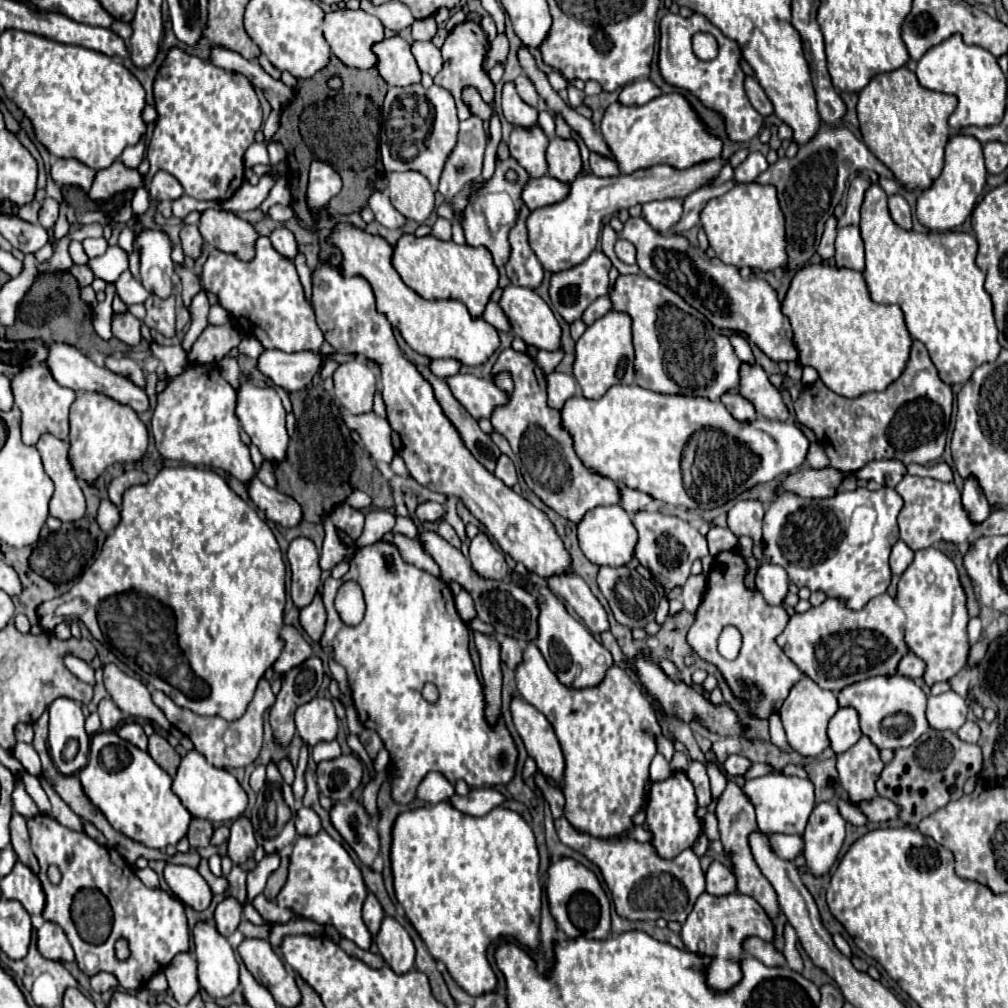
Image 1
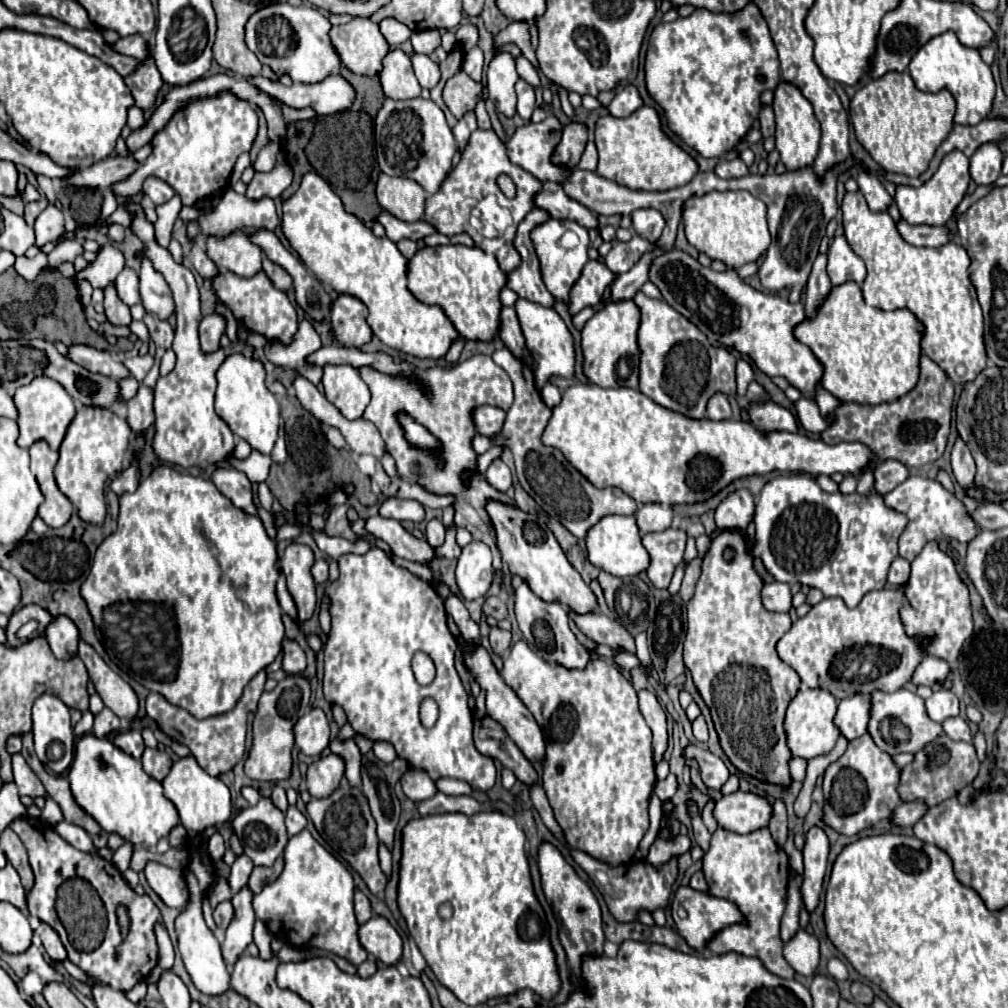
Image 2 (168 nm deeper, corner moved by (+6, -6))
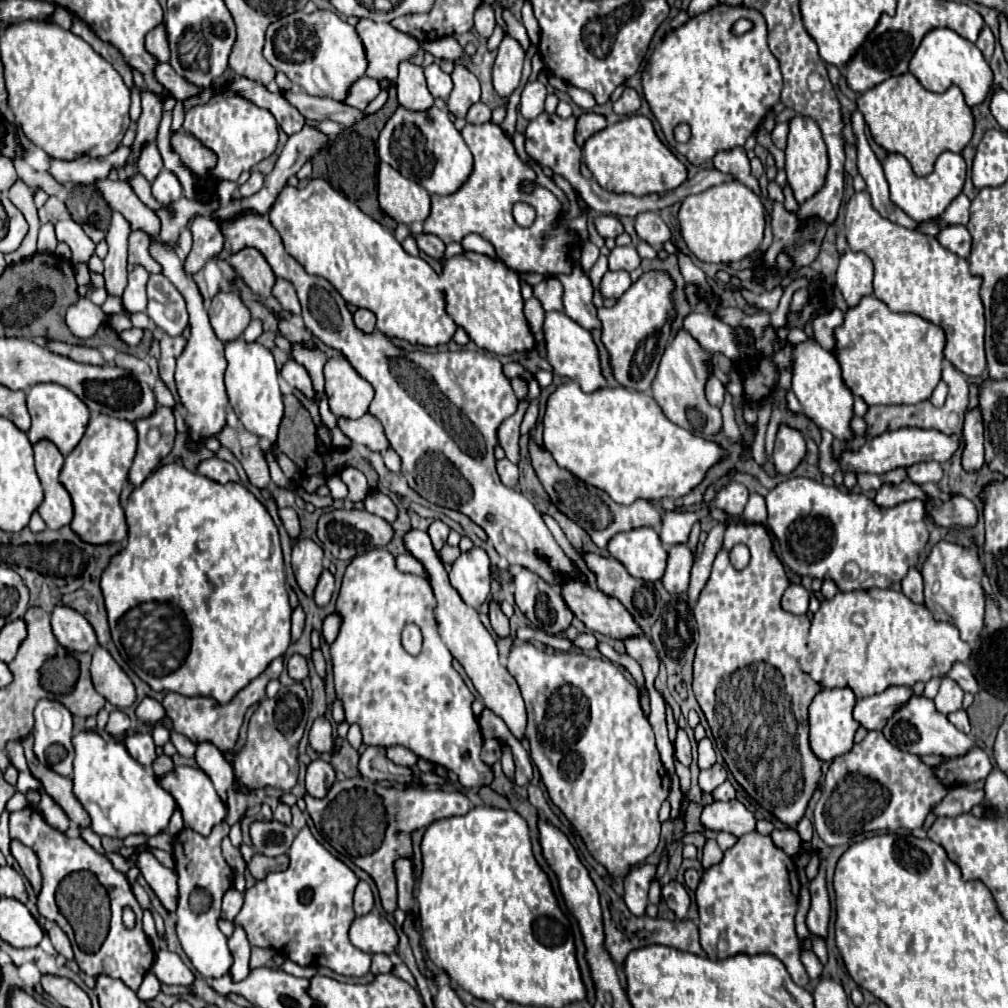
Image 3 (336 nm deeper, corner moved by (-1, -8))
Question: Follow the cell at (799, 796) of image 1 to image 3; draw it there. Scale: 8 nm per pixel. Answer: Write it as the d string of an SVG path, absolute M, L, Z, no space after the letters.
M738 800L714 802L710 806L704 806L702 824L716 832L724 830L734 836L744 836L756 830L756 816Z

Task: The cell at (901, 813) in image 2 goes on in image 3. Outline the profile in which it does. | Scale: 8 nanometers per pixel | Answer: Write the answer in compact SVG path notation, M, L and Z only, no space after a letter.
M950 788L950 792L932 808L934 816L958 816L962 812L970 812L972 806L986 808L984 790L970 790L970 788Z

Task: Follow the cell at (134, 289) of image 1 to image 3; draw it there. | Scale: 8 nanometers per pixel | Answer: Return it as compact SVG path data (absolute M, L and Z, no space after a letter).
M134 266L134 270L128 274L128 286L124 290L124 308L128 314L132 312L144 312L146 310L146 282L148 272L142 266Z

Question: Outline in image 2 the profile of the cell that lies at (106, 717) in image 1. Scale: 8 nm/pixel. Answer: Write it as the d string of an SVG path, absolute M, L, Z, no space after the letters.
M103 708L97 716L95 716L95 726L93 726L93 734L97 738L105 738L109 736L111 732L117 732L119 730L119 718L109 710L109 708Z

